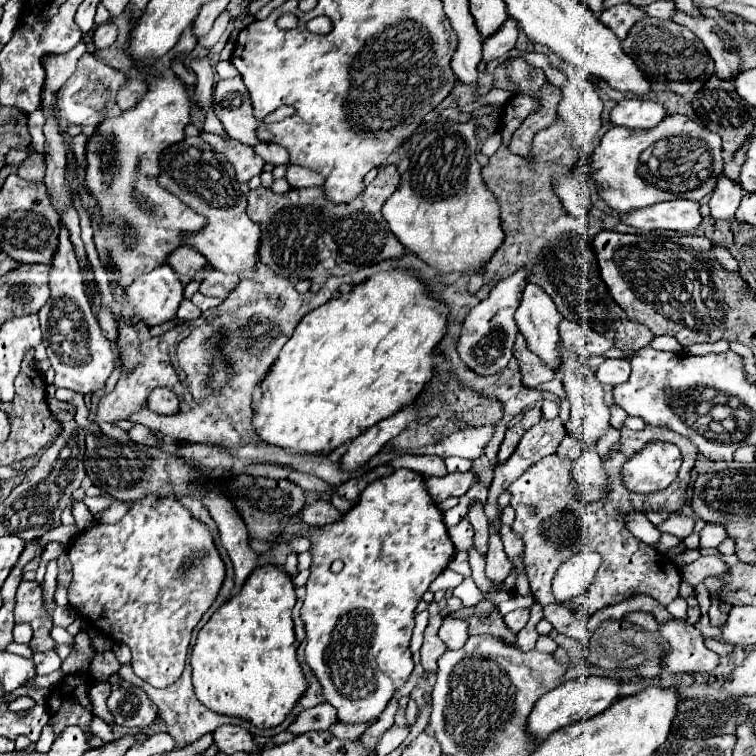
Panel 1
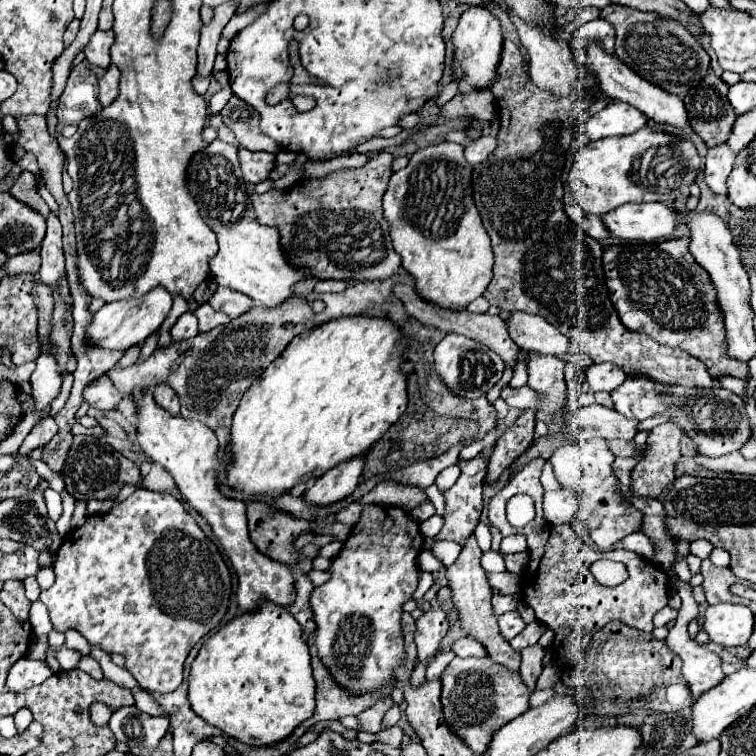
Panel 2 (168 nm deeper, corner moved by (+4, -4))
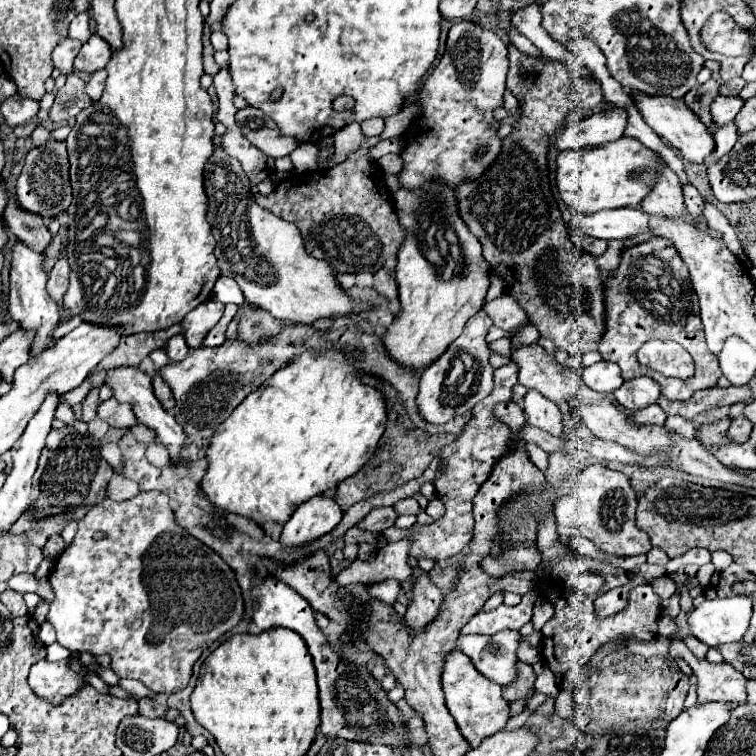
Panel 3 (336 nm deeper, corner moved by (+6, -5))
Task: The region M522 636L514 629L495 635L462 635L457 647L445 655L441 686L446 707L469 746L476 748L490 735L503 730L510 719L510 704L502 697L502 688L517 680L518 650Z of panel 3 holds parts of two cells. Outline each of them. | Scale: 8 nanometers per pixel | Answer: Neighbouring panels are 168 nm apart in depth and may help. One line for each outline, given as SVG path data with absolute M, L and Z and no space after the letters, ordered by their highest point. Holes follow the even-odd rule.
M504 629L491 636L460 634L456 644L481 675L504 688L517 680L516 665L522 639L519 631Z
M458 647L445 655L441 673L441 686L446 707L469 746L476 748L490 735L503 730L510 719L510 704L502 697L502 687L481 675L473 662Z

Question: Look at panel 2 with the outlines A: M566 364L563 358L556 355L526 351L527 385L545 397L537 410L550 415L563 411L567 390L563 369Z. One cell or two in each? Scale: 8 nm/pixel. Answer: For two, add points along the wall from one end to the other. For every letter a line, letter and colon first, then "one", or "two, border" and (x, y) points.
A: one

